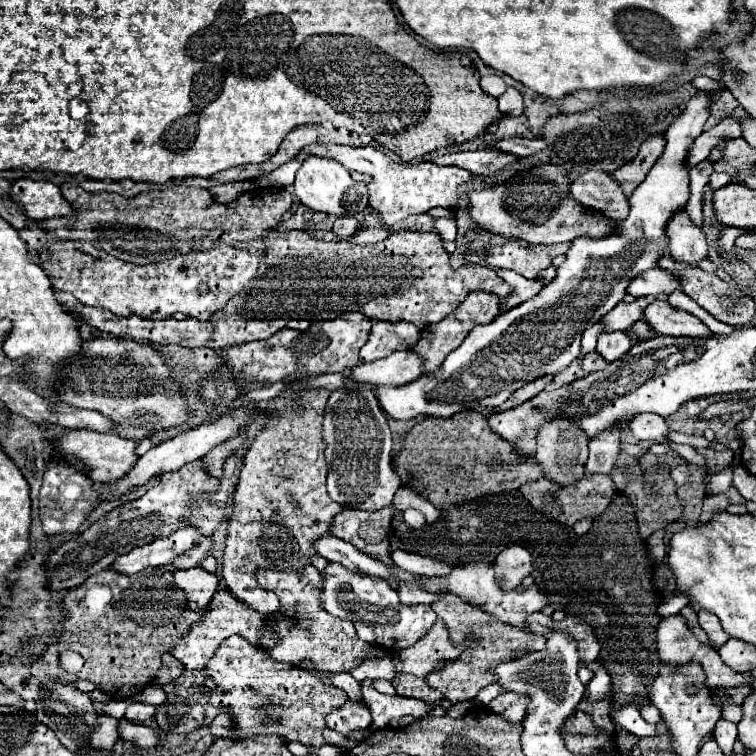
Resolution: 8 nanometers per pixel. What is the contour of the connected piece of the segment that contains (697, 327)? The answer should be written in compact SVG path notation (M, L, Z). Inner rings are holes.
M654 299L646 309L644 309L644 321L654 329L656 335L690 335L690 337L710 337L710 329L690 315L688 311L674 309L668 301L664 299Z

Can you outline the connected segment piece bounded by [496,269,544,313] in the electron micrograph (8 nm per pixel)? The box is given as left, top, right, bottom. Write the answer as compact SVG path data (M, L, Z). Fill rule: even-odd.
M498 269L496 273L498 273L498 277L500 277L502 281L506 281L508 287L510 287L510 293L500 299L500 313L502 313L502 311L508 311L508 309L512 309L512 307L518 307L520 303L532 299L532 297L538 295L540 289L544 287L544 283L542 283L540 279L532 279L532 281L530 281L530 279L522 279L522 275L518 275L518 273L514 273L514 271Z

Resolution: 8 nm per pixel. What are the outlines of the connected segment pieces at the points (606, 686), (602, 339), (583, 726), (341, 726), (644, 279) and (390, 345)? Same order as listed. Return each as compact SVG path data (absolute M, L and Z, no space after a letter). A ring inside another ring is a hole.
M602 667L602 673L596 673L592 683L588 683L586 695L588 699L606 699L606 691L610 691L610 675Z
M604 331L598 335L596 351L610 363L620 359L632 347L632 339L626 331Z
M570 715L564 723L564 735L566 731L582 731L586 735L586 731L594 731L594 723L590 723L590 715Z
M348 701L340 709L326 715L326 727L348 735L352 731L362 731L370 727L370 709L364 703Z
M660 267L648 269L642 275L636 275L630 285L626 287L626 293L632 297L656 297L660 293L672 293L678 289L678 279L674 275L666 275L660 271Z
M374 323L368 341L378 341L378 359L396 349L412 349L420 339L420 329L412 323Z

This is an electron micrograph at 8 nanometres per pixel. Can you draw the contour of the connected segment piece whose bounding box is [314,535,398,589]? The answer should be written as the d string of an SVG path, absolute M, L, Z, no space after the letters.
M322 535L320 539L314 541L314 551L322 555L328 561L342 563L350 571L358 571L362 575L374 575L386 579L394 589L398 589L398 581L390 575L390 569L376 559L368 559L368 555L362 555L354 545L332 537L332 535Z

